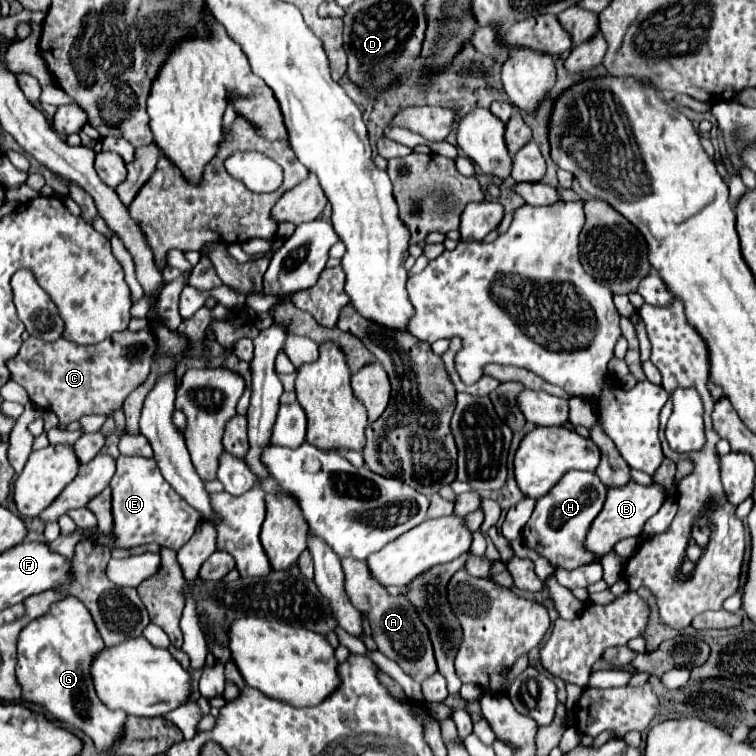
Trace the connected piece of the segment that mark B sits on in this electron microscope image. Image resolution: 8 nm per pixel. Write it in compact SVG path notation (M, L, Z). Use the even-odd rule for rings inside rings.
M630 480L624 488L622 486L620 488L608 488L606 504L604 504L602 512L598 514L596 522L592 522L592 530L588 532L588 538L586 538L588 550L592 550L600 558L606 552L610 552L614 548L614 544L620 542L622 538L640 536L646 520L652 518L660 510L664 500L666 500L666 488L656 484L656 482L652 482L650 486L642 486L636 480Z

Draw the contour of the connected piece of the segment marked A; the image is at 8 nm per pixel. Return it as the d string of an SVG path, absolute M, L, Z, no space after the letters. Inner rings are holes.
M342 558L344 574L346 574L346 590L352 600L352 604L368 614L370 628L372 628L372 638L378 646L378 650L394 660L410 678L416 682L426 680L432 676L438 666L432 650L432 642L428 636L426 624L420 620L416 606L406 598L406 596L390 596L384 586L380 586L366 568L366 562L356 562L352 558Z

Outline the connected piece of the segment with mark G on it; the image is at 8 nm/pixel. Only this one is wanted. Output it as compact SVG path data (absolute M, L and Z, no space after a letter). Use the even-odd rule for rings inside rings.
M66 596L20 632L16 678L22 688L22 702L44 708L58 722L82 728L94 740L98 754L104 754L120 736L128 714L124 710L110 710L96 694L90 668L100 650L104 650L104 642L100 640L92 614L78 598Z

